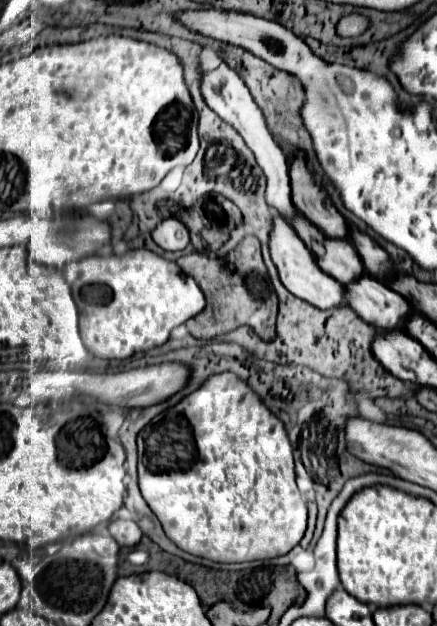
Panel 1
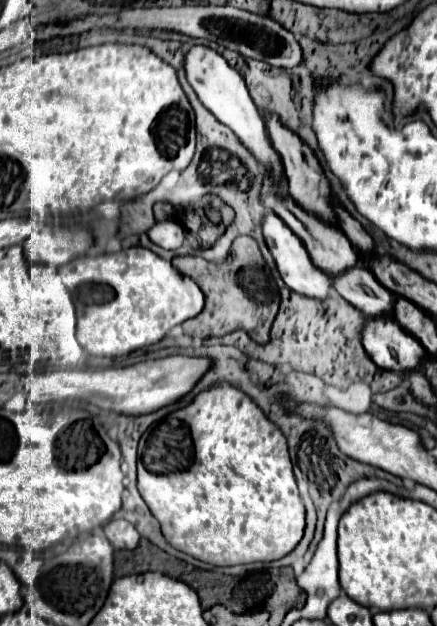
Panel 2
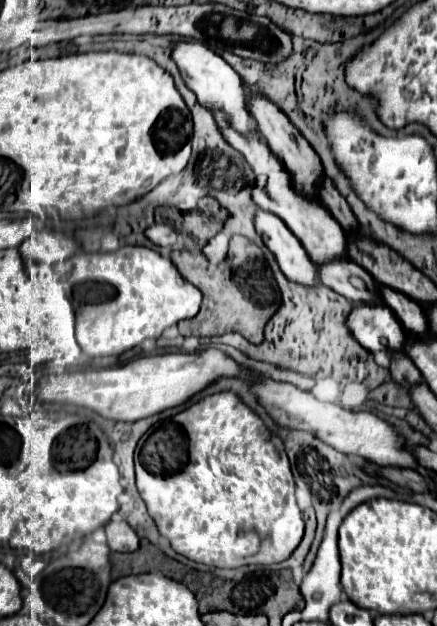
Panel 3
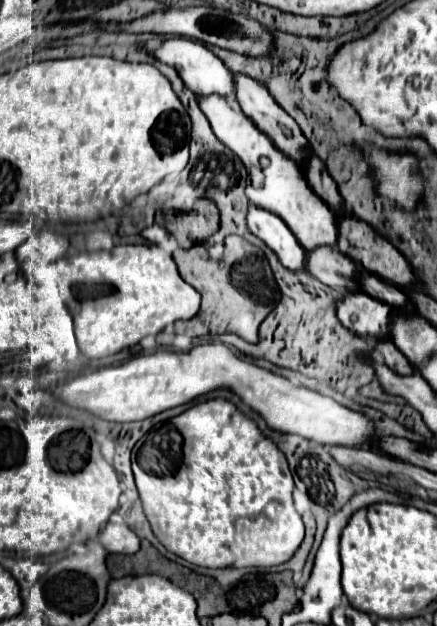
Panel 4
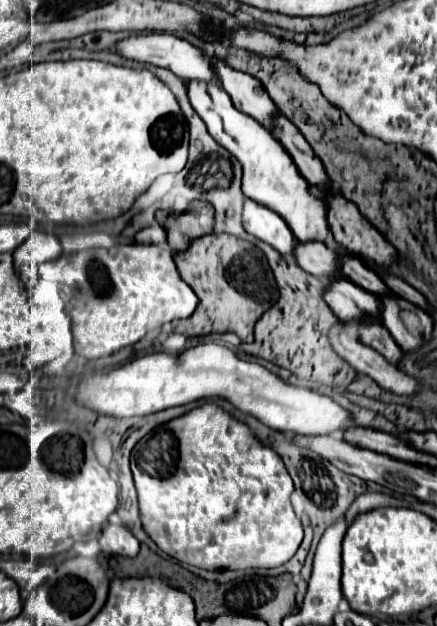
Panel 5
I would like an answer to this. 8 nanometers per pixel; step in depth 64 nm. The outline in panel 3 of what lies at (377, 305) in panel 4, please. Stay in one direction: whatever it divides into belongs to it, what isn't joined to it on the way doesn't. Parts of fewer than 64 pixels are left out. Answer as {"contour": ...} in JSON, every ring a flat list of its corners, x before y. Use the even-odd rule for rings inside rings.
{"contour":[[382,302,380,306,354,306,346,316,346,322,354,338,366,350,382,350,386,354,392,350,404,350,404,330,396,314,392,314]]}

